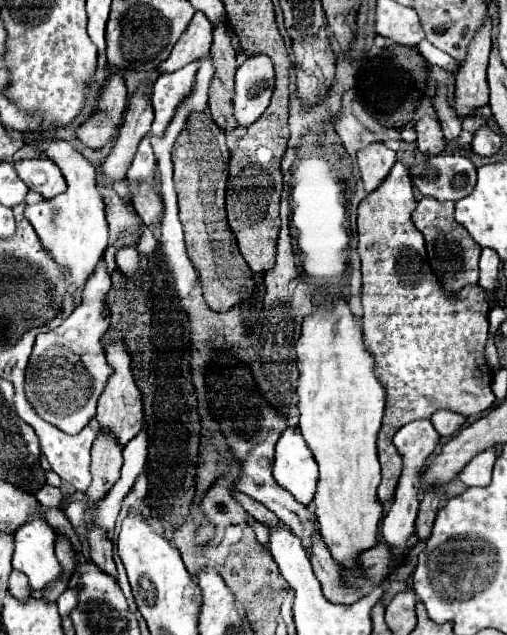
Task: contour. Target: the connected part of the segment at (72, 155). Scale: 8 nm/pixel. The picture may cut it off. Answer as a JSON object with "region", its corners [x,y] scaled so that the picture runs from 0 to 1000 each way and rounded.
{"region":[[[65,214],[65,217],[77,224],[77,236],[85,236],[124,268],[132,283],[132,302],[101,315],[85,313],[73,321],[53,323],[47,340],[69,359],[89,397],[108,409],[108,416],[124,428],[124,441],[144,457],[160,457],[176,441],[176,435],[187,428],[215,384],[207,321],[199,318],[199,306],[191,302],[191,287],[187,287],[191,271],[136,224],[93,220],[81,214]]]}

